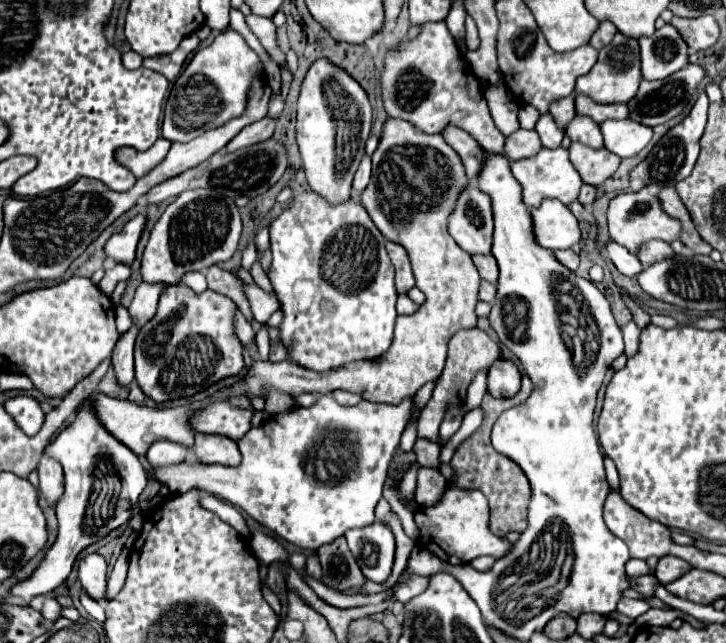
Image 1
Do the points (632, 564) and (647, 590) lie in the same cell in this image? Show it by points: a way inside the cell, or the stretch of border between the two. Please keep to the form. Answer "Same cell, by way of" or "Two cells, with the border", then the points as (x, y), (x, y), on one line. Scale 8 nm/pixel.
Two cells, with the border (626, 576), (633, 576), (635, 578), (635, 576), (655, 574)

